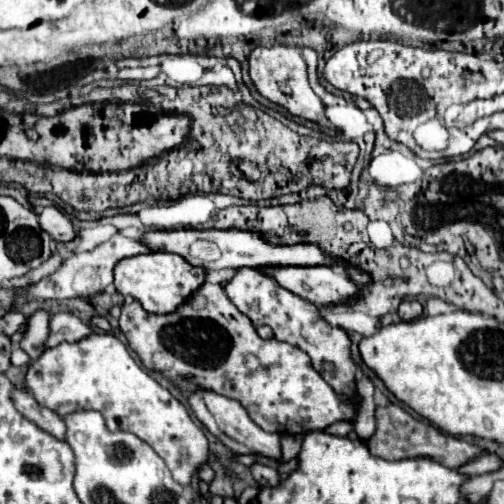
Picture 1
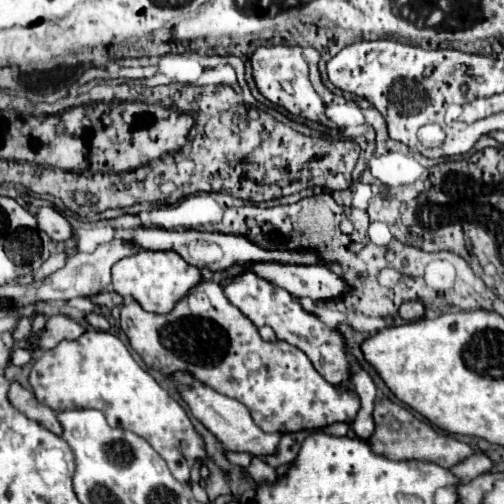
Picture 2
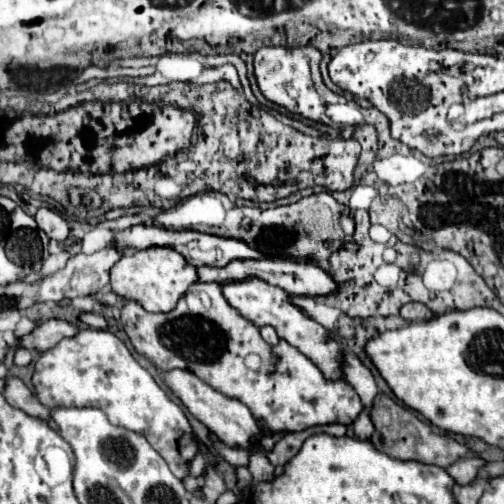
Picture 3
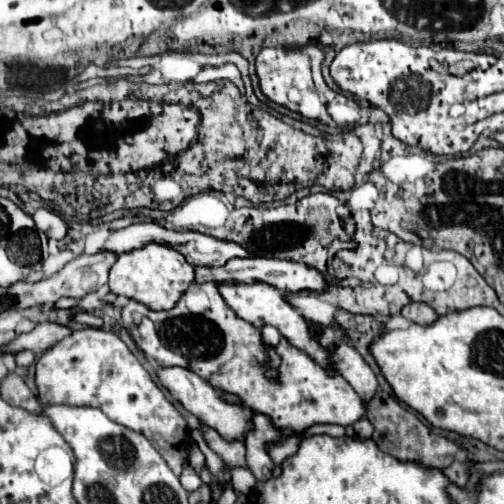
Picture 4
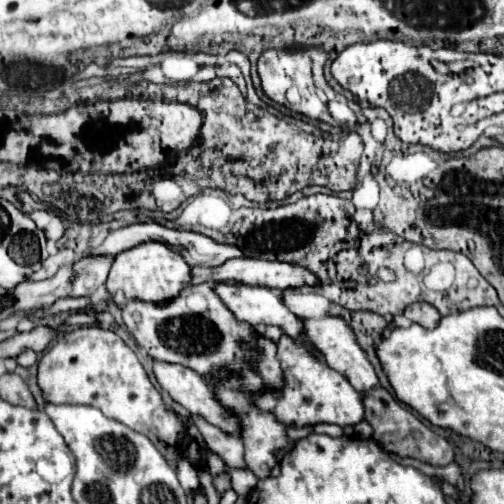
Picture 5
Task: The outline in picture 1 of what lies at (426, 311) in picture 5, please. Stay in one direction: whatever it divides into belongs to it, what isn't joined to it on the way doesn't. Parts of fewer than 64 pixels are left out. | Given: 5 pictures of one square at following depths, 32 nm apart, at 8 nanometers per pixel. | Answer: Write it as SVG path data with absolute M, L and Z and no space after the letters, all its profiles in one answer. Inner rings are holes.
M404 300L398 308L398 316L402 320L414 320L422 316L422 304L418 300Z

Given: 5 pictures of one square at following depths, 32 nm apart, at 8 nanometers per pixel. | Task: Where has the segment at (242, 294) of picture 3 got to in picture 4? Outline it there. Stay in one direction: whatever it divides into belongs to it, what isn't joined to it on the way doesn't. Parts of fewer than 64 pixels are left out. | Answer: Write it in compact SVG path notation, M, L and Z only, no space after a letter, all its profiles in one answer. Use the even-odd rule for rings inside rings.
M252 282L252 284L220 284L220 294L226 300L226 304L246 322L254 324L256 328L262 328L266 324L272 324L278 328L280 336L286 338L292 346L296 348L304 348L304 352L308 352L308 356L312 356L312 360L320 360L320 364L324 364L324 368L332 370L332 364L328 364L328 356L324 356L324 348L320 348L320 344L316 344L316 340L312 340L312 322L308 322L302 314L298 314L286 300L286 292L280 292L278 288L264 284L264 282Z

